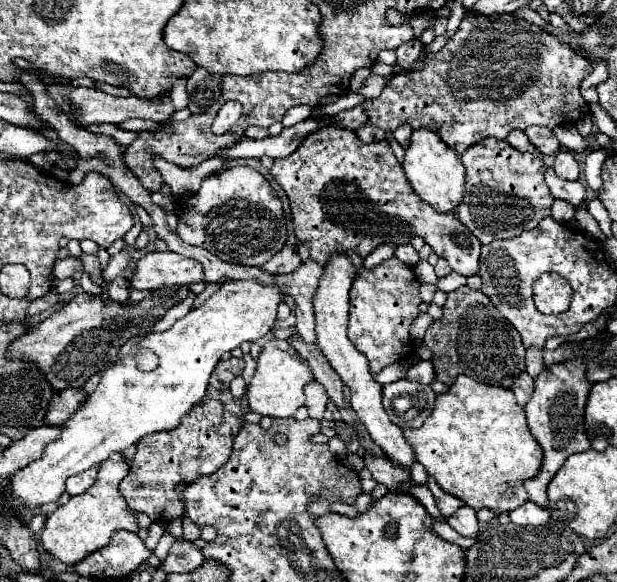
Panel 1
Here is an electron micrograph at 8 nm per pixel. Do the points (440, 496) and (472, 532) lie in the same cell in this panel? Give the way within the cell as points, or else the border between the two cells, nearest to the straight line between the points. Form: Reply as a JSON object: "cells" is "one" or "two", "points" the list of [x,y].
{"cells":"two","points":[[447,519],[450,518],[452,514],[455,514],[455,511],[458,511],[460,508],[462,508],[462,506],[465,505]]}

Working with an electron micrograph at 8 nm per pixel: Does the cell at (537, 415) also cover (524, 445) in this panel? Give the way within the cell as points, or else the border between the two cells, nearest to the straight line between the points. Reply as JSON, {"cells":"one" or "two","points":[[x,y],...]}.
{"cells":"two","points":[[524,409],[528,428],[535,441],[542,447],[543,452],[543,460],[542,465],[539,467],[539,472],[533,478],[524,480],[524,485]]}

